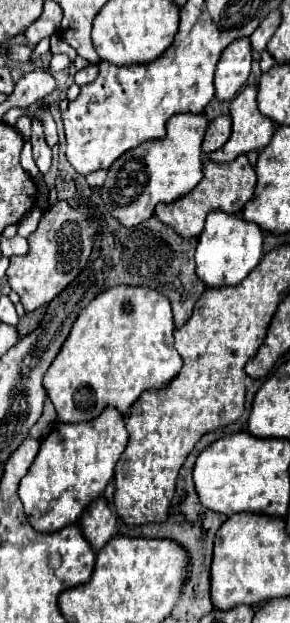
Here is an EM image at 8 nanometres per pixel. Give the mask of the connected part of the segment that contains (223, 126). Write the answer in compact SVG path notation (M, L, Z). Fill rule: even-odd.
M218 116L216 120L212 120L208 124L208 130L206 130L206 136L204 136L204 142L202 142L202 150L206 154L222 148L228 138L232 134L232 120L230 116Z

